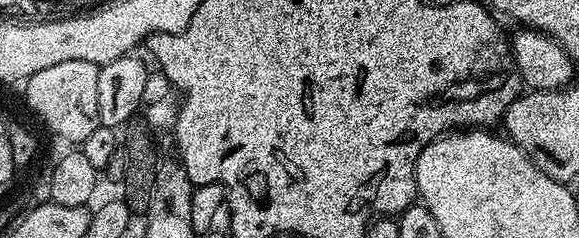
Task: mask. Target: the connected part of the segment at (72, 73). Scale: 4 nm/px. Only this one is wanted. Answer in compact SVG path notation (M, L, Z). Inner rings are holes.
M67 59L43 71L35 71L24 82L25 101L29 109L54 133L65 141L80 143L101 124L99 119L99 71L101 66L87 59Z

